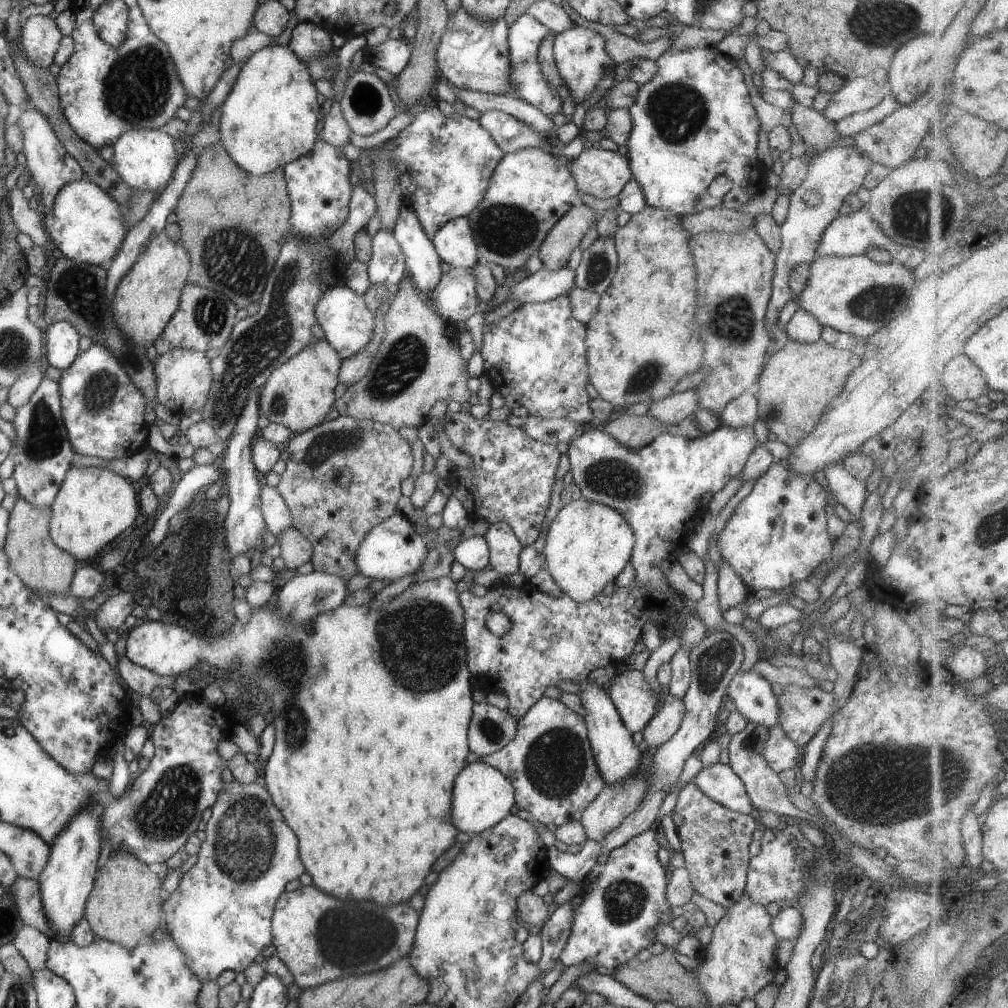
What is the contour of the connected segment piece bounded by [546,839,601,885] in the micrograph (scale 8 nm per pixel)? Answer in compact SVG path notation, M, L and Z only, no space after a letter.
M585 839L581 850L576 854L559 852L554 847L547 848L547 864L549 868L561 874L565 882L575 882L580 885L583 877L596 865L600 854L600 843Z

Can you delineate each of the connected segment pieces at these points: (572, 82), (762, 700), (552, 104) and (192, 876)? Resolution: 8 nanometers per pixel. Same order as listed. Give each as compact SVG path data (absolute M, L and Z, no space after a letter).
M578 25L555 34L555 61L559 76L567 85L573 102L577 104L589 97L606 69L614 69L616 66L605 53L601 34Z
M751 668L747 672L737 671L726 686L725 694L747 722L763 725L769 730L778 724L776 695L776 687Z
M525 12L508 26L507 44L510 62L510 78L508 81L512 86L511 95L528 102L534 106L539 112L544 115L555 114L560 112L561 99L555 92L555 89L544 79L541 74L536 54L540 42L547 36L551 35L552 30L549 30L544 24L535 20L533 15Z
M233 780L231 783L223 783L222 789L217 795L216 801L210 806L211 815L205 825L205 840L200 842L200 849L196 852L197 860L195 863L181 875L179 884L174 891L164 894L162 901L161 919L165 921L164 933L175 942L184 954L185 964L189 970L202 983L216 980L224 970L232 970L234 973L241 972L253 958L259 954L263 947L270 944L271 936L271 915L277 897L284 891L283 887L287 882L299 878L305 872L303 863L299 858L298 840L295 833L287 826L281 813L272 803L270 794L260 781L253 783L238 783Z

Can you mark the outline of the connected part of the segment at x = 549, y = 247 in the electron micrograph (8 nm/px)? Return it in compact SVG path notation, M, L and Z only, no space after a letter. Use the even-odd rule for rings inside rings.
M578 201L549 229L539 245L537 256L543 268L554 271L567 264L568 256L578 246L585 231L596 224L599 212Z

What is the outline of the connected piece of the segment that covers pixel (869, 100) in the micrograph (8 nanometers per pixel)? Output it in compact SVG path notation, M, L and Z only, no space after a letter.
M865 77L848 79L837 92L831 94L829 104L821 113L837 123L853 112L875 109L886 93L886 87Z

